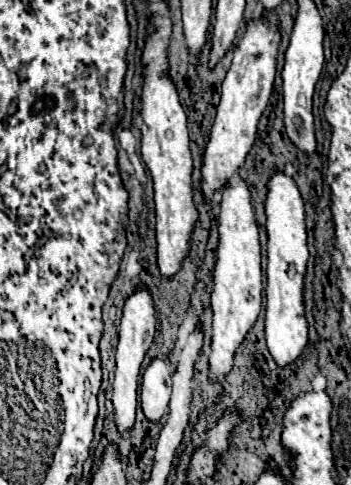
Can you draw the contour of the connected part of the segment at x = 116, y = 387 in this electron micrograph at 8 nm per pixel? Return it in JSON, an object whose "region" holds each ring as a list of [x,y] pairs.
{"region":[[[137,289],[123,307],[123,317],[121,317],[121,327],[119,327],[119,345],[117,345],[117,369],[115,369],[115,381],[113,381],[113,407],[115,407],[115,425],[119,433],[129,433],[135,425],[135,409],[137,409],[137,387],[139,387],[139,371],[143,357],[147,349],[153,343],[155,335],[155,309],[149,291]]]}

